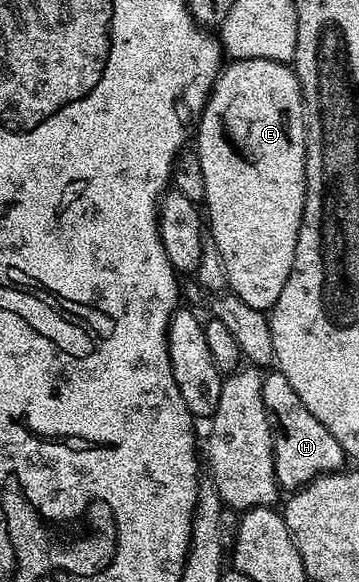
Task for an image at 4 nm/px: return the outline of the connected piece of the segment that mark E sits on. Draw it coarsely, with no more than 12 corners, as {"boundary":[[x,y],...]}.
{"boundary":[[232,60],[197,117],[209,237],[270,311],[307,194],[294,68]]}

